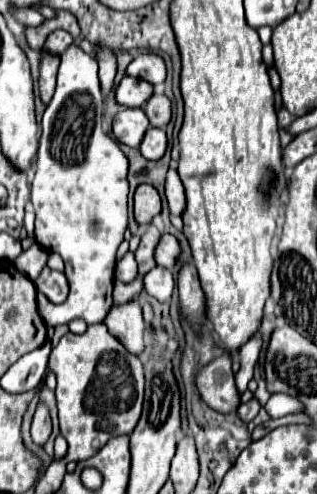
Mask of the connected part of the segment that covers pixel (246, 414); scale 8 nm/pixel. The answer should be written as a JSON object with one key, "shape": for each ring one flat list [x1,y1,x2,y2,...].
{"shape":[[252,397,248,403,242,403,240,407,238,407,238,415,240,415,240,419,244,421,244,423,250,423,256,415,258,415,258,411,260,411,260,401,256,399,256,397]]}

